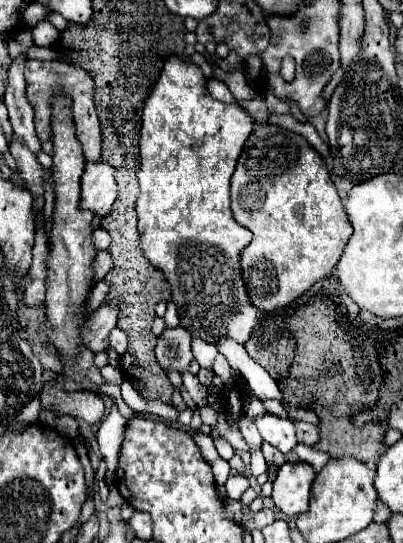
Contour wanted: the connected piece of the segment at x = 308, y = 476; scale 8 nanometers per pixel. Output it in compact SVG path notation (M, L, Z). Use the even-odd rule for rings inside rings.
M285 463L277 471L277 479L273 481L271 499L277 509L281 509L289 517L297 517L299 513L309 509L309 489L315 479L315 471L307 463Z

